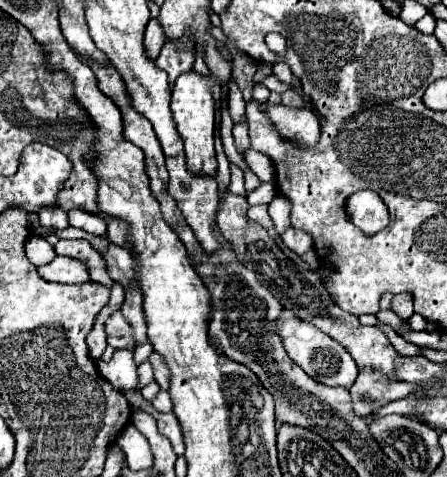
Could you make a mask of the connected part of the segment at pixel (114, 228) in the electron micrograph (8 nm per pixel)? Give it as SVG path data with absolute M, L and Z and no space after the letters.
M100 213L100 217L104 217L106 223L108 223L108 235L110 235L110 241L116 243L116 245L120 243L120 247L126 247L126 249L128 249L128 243L126 243L128 227L126 227L126 223L124 223L124 221L118 221L118 219L110 219L110 217L106 217L106 215L102 215L102 213Z

